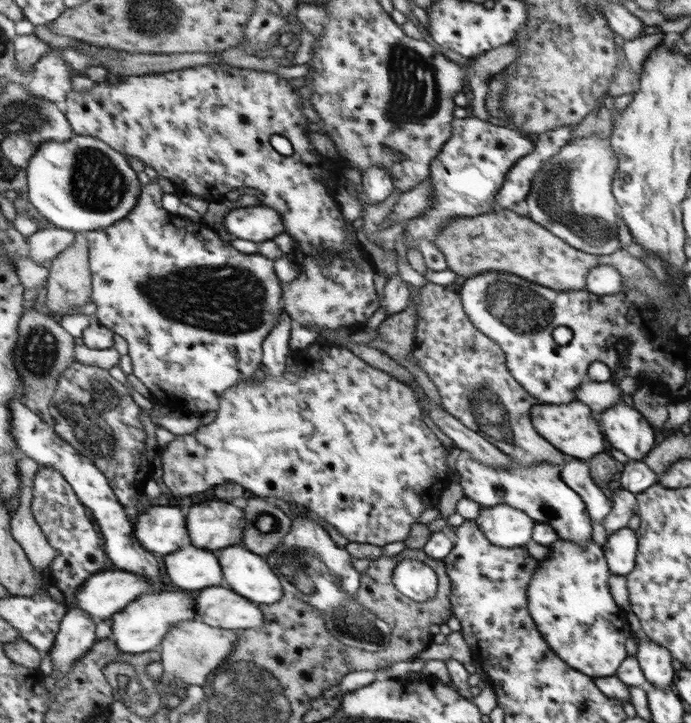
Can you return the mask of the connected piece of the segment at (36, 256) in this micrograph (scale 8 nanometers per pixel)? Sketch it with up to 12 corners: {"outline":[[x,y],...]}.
{"outline":[[53,227],[31,236],[37,264],[54,261],[78,232]]}

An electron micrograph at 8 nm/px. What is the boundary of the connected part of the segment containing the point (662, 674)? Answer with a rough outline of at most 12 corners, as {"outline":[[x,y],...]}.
{"outline":[[640,636],[637,662],[648,685],[675,679],[671,651]]}

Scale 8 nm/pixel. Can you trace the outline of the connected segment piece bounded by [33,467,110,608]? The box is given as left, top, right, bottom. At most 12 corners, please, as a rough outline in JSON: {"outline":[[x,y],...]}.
{"outline":[[43,467],[36,520],[58,558],[55,590],[69,608],[110,556],[71,482]]}

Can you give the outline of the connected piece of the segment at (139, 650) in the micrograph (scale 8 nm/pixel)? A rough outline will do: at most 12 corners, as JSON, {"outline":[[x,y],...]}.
{"outline":[[188,592],[148,594],[114,617],[118,648],[161,648],[180,622],[196,620]]}

